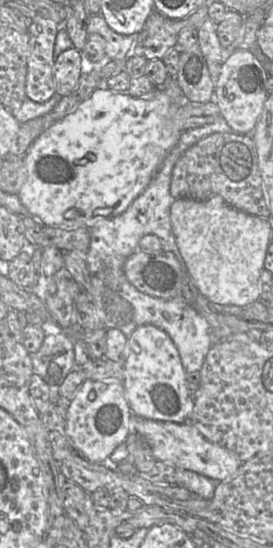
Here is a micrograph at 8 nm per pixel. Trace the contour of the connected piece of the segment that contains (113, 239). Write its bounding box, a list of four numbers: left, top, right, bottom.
[87,117,233,371]

